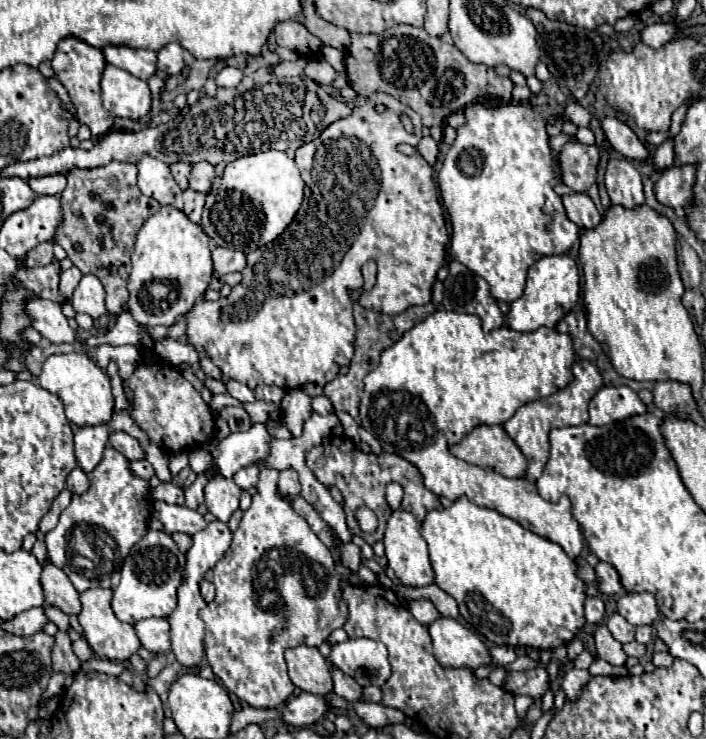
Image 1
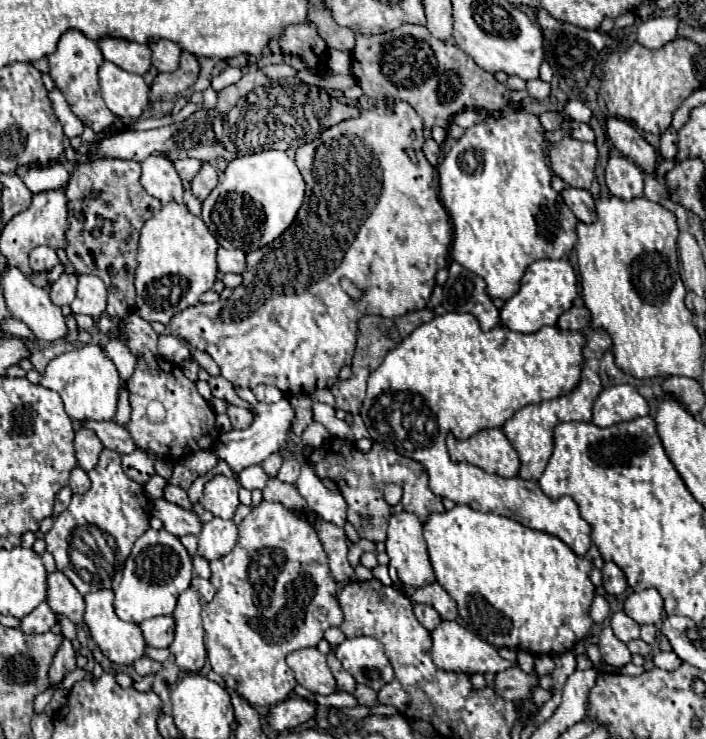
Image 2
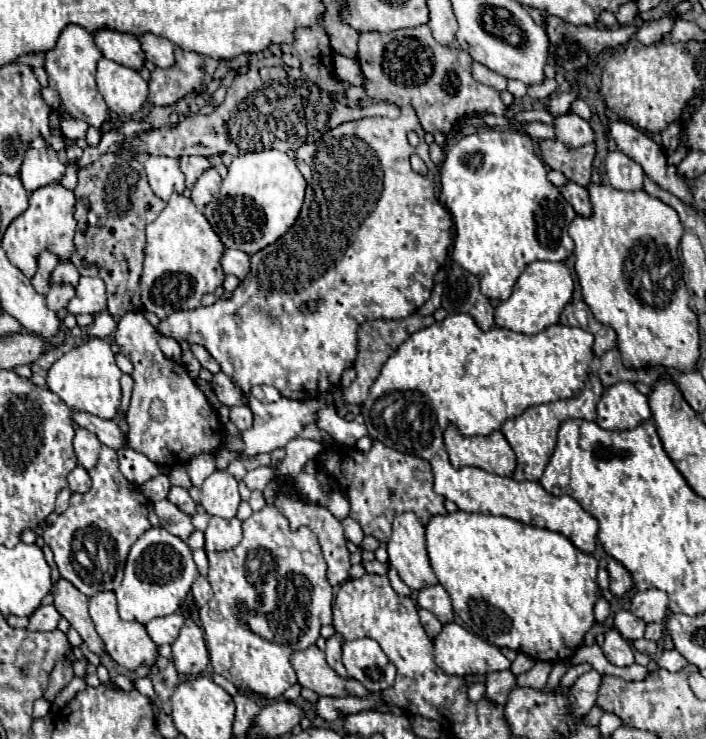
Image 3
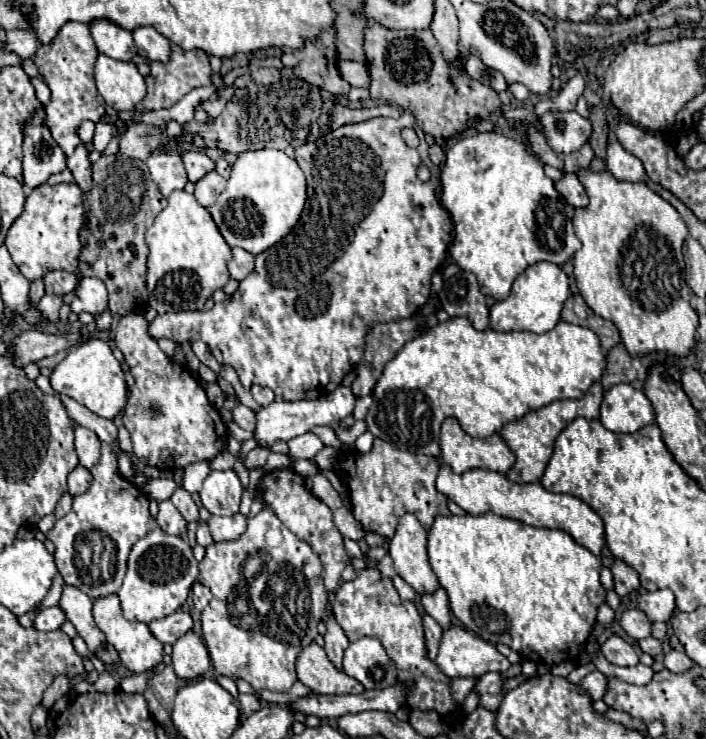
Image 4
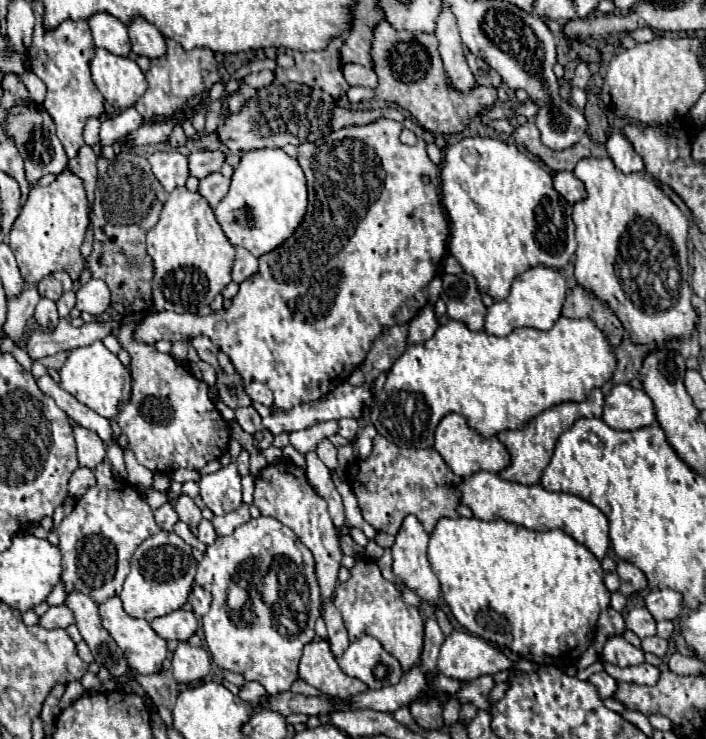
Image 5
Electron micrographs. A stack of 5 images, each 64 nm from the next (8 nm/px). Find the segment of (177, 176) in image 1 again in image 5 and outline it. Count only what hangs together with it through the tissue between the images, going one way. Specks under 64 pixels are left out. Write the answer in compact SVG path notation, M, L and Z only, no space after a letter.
M200 150L200 152L192 152L188 156L190 160L190 174L196 178L206 178L212 172L218 172L226 160L226 154L222 150Z

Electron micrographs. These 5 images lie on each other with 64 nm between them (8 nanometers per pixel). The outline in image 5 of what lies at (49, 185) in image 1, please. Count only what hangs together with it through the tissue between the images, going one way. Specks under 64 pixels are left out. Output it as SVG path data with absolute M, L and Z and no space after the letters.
M24 104L24 108L16 108L16 112L8 116L4 128L8 128L8 136L16 140L16 148L20 150L20 156L24 158L28 182L36 182L44 174L60 174L66 168L68 156L56 136L54 120L48 116L42 104Z

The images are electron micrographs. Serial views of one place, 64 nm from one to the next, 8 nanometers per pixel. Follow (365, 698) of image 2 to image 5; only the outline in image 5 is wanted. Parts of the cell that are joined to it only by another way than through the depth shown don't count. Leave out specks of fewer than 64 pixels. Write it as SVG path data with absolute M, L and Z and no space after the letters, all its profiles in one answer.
M326 640L310 642L304 646L298 674L304 682L308 682L310 686L318 688L320 692L324 692L328 696L352 698L352 696L368 690L368 686L364 682L350 678L340 670L336 656L332 656L330 644Z

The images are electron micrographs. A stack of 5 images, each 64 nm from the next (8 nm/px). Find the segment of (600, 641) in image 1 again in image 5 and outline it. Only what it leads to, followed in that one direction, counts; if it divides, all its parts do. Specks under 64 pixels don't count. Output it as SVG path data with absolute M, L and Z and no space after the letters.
M614 636L606 642L602 660L608 664L616 664L620 668L638 666L638 664L644 664L644 652L642 648L636 648L630 642L626 642L622 636Z

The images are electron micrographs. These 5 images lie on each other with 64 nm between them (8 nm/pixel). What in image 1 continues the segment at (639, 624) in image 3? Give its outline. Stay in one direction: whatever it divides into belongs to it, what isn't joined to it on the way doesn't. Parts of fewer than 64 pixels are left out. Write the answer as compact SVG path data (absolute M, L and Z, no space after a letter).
M616 612L616 614L612 614L612 616L608 618L606 626L608 626L608 630L612 632L612 636L614 636L618 642L626 644L626 642L632 642L632 640L634 640L636 626L634 626L634 624L630 624L630 622L628 622L624 616L620 616L618 612Z

